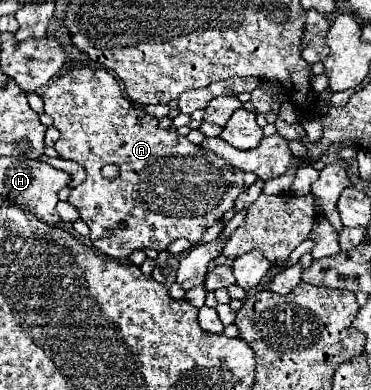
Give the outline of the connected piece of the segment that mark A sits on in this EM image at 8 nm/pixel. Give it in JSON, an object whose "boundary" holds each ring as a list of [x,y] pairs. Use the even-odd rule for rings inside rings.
{"boundary":[[[103,68],[67,70],[47,84],[43,102],[45,114],[53,118],[53,126],[61,132],[61,138],[53,146],[57,156],[77,162],[87,172],[85,182],[71,188],[67,202],[77,208],[81,220],[89,226],[93,248],[109,258],[125,260],[133,250],[147,248],[161,252],[177,238],[187,238],[191,244],[197,244],[205,230],[223,218],[223,214],[233,208],[237,196],[257,180],[255,174],[229,166],[221,156],[189,142],[177,130],[159,128],[159,120],[145,110],[135,108],[131,100],[123,96],[117,78]],[[105,164],[117,166],[119,176],[103,178],[101,168]]]}

